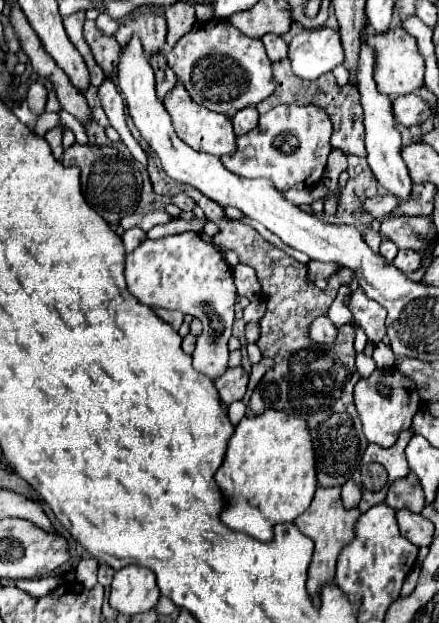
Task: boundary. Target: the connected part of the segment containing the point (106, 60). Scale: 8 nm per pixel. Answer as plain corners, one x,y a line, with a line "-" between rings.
85,21
85,31
83,37
87,45
91,47
91,53
97,61
97,65
103,69
107,79
115,77
117,65
119,65
119,55
121,55
121,45
113,37
105,37
95,29
95,21

